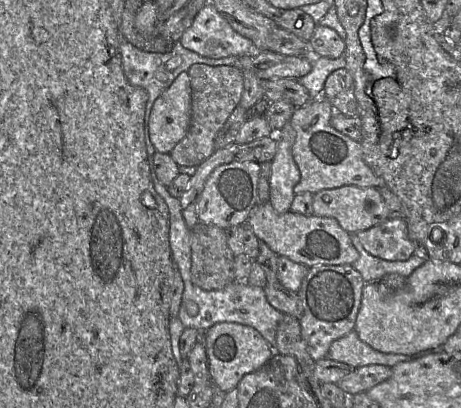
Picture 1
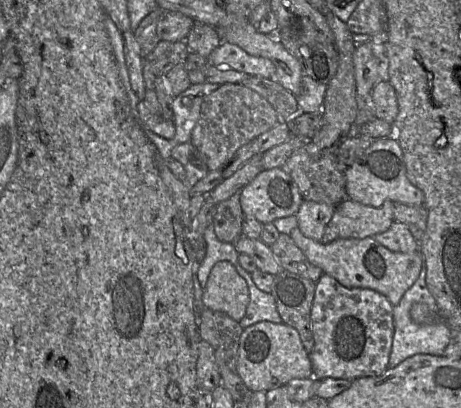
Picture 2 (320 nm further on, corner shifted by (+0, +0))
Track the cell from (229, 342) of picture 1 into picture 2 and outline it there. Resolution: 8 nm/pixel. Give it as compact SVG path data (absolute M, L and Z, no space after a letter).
M267 321L258 322L243 330L239 341L236 367L238 374L252 392L267 392L285 386L293 379L313 377L310 354L305 350L298 331L285 324L275 324Z

